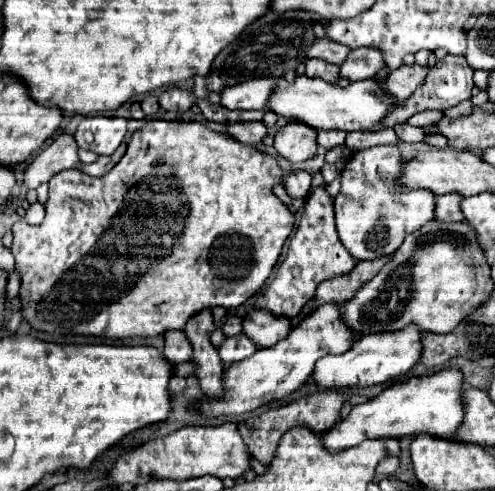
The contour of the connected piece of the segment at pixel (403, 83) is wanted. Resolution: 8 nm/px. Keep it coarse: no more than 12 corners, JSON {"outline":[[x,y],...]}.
{"outline":[[436,57],[387,76],[387,94],[405,102],[423,84]]}

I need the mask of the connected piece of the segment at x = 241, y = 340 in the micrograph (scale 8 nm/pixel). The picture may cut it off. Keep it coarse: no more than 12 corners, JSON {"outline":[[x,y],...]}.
{"outline":[[235,334],[221,344],[225,364],[249,358],[257,350],[249,336]]}

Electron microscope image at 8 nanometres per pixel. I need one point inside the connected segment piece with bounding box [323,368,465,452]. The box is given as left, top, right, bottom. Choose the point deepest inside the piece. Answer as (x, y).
(434, 404)

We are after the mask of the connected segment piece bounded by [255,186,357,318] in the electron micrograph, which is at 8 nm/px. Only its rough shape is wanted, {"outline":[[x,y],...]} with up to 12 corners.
{"outline":[[325,186],[255,308],[297,316],[321,282],[351,272]]}

